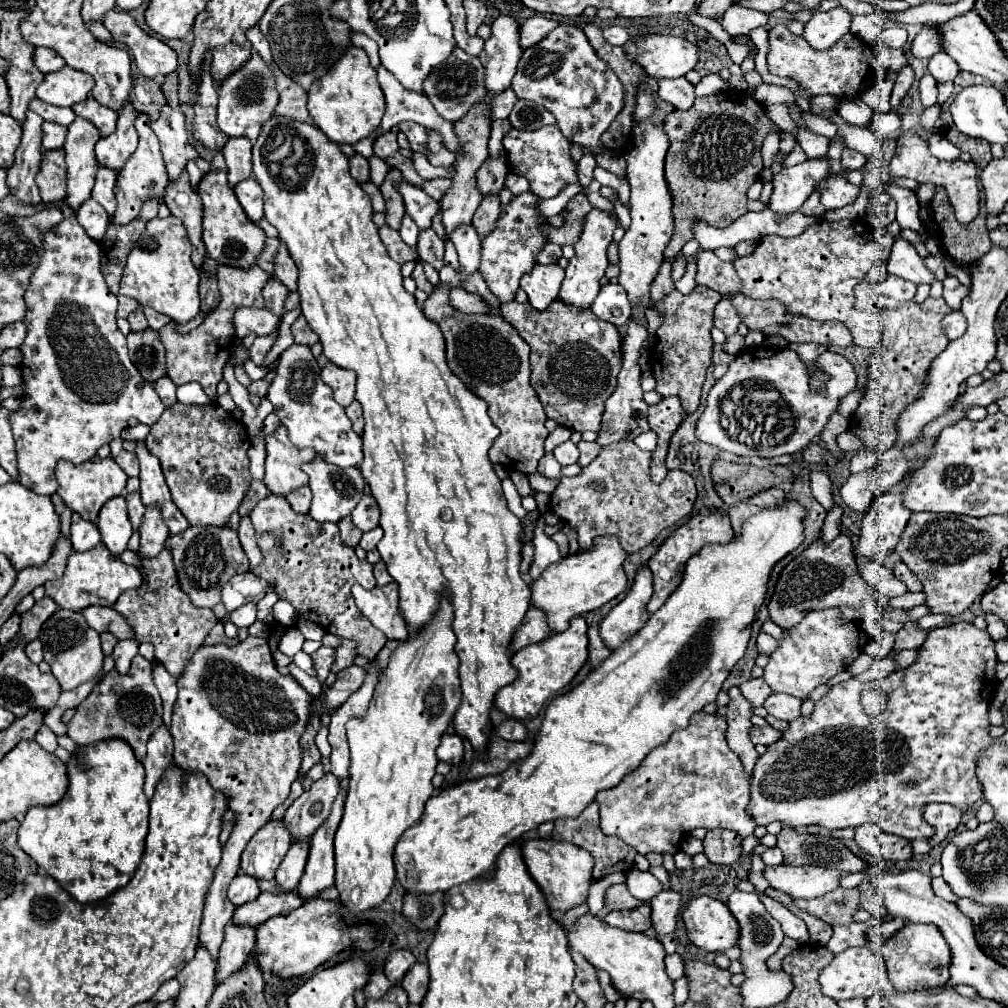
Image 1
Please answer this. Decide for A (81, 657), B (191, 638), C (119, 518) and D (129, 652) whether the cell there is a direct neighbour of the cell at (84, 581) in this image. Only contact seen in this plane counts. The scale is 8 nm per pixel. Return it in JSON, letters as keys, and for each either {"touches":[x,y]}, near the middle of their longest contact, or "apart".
{"A":{"touches":[69,610]},"B":{"touches":[122,593]},"C":{"touches":[109,550]},"D":"apart"}

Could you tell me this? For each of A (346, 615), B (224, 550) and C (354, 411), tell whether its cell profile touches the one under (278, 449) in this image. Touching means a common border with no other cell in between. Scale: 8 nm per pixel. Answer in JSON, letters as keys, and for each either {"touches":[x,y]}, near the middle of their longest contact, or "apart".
{"A":{"touches":[279,495]},"B":"apart","C":"apart"}

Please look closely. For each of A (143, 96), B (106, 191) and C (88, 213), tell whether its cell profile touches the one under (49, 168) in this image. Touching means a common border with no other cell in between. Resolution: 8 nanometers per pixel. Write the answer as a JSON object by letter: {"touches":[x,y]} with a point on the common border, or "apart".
{"A":"apart","B":"apart","C":"apart"}

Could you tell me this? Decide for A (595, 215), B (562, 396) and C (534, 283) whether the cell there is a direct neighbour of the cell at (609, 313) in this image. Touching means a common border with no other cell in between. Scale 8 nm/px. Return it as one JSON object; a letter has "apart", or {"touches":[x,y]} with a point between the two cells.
{"A":{"touches":[595,298]},"B":{"touches":[608,321]},"C":"apart"}

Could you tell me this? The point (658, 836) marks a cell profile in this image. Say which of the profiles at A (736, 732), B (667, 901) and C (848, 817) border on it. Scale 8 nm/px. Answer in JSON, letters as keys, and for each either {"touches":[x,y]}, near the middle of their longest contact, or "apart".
{"A":{"touches":[733,750]},"B":"apart","C":{"touches":[748,804]}}

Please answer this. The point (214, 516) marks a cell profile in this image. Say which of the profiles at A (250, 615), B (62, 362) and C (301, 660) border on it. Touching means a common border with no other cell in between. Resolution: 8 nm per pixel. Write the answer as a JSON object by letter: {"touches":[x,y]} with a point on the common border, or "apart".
{"A":"apart","B":{"touches":[158,417]},"C":"apart"}

